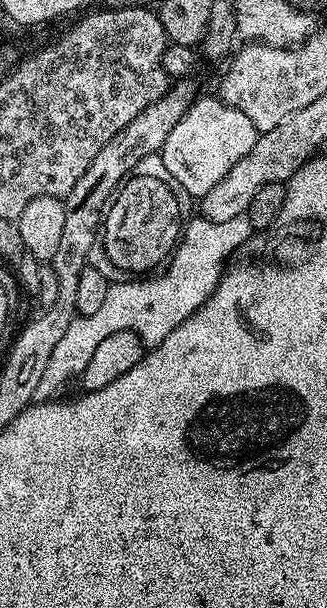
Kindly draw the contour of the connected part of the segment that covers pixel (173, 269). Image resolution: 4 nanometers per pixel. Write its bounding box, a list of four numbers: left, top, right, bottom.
[36,215,250,402]

